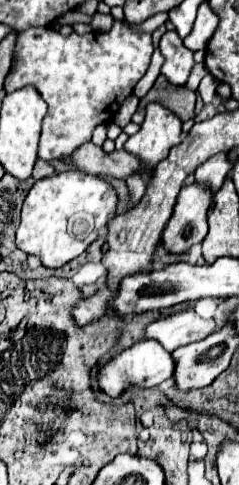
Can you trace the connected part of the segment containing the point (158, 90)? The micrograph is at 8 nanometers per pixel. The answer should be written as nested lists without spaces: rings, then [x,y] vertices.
[[[163,75],[157,77],[155,85],[151,91],[140,99],[137,111],[132,116],[131,121],[141,124],[145,117],[145,108],[150,102],[159,102],[164,107],[170,109],[183,121],[193,119],[195,116],[196,92],[187,87],[173,87],[167,83]]]

